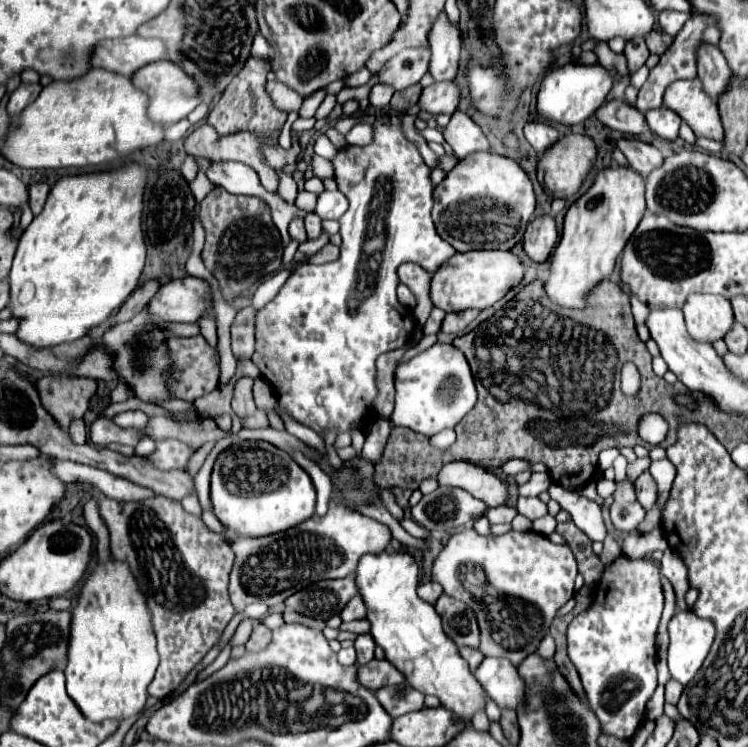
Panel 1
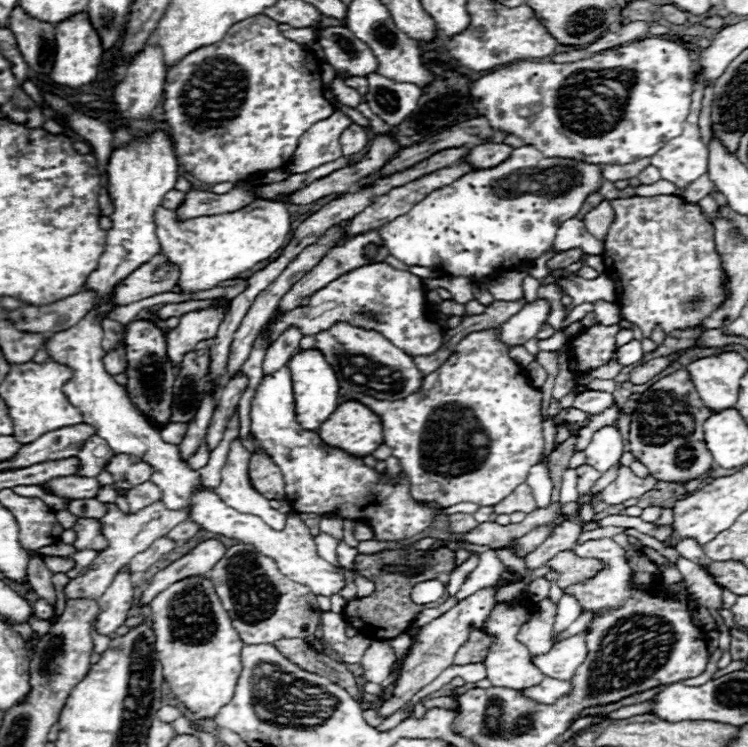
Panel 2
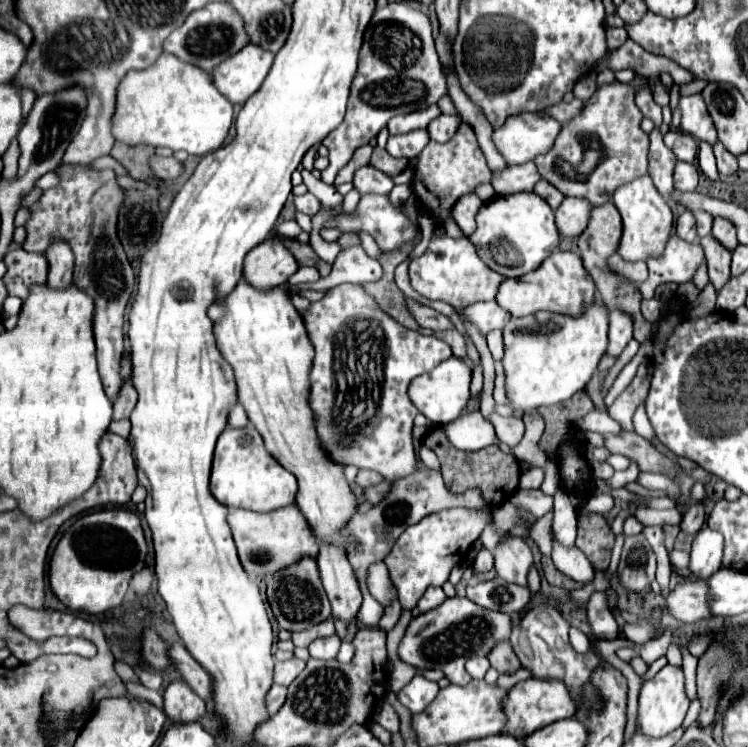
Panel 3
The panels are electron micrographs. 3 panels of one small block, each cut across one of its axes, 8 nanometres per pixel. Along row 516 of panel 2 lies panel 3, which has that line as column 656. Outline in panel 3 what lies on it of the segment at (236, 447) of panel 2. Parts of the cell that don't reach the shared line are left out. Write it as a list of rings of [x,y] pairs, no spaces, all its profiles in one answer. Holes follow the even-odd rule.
[[[676,234],[670,236],[666,252],[662,258],[658,260],[648,260],[648,272],[650,278],[643,282],[640,291],[644,299],[651,299],[658,284],[684,284],[690,282],[696,274],[696,270],[700,268],[700,264],[704,264],[704,250],[700,244],[690,244],[684,242],[680,238],[676,238]]]

